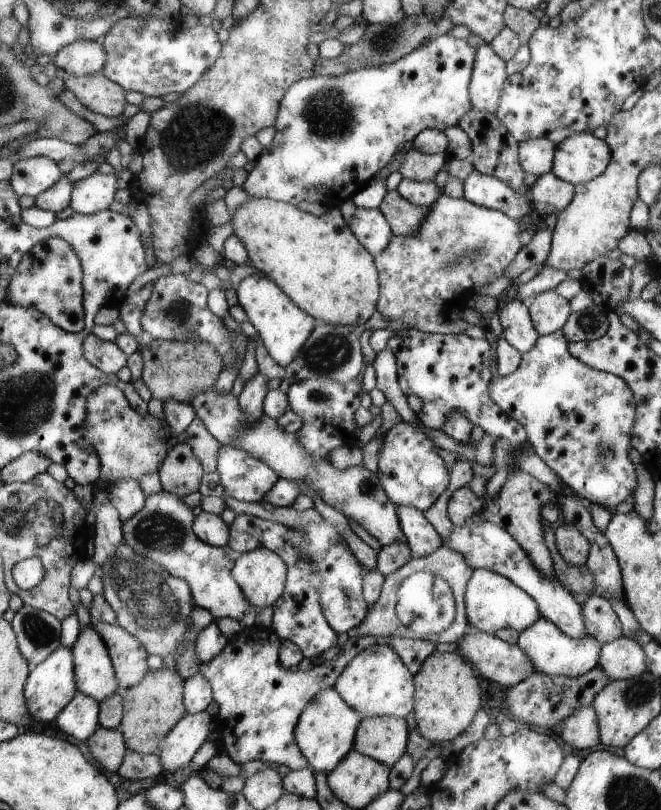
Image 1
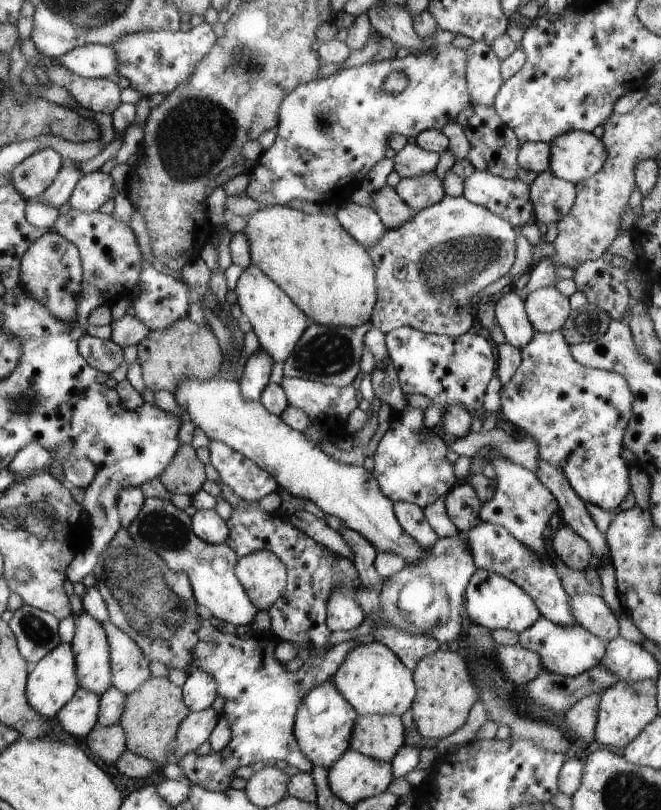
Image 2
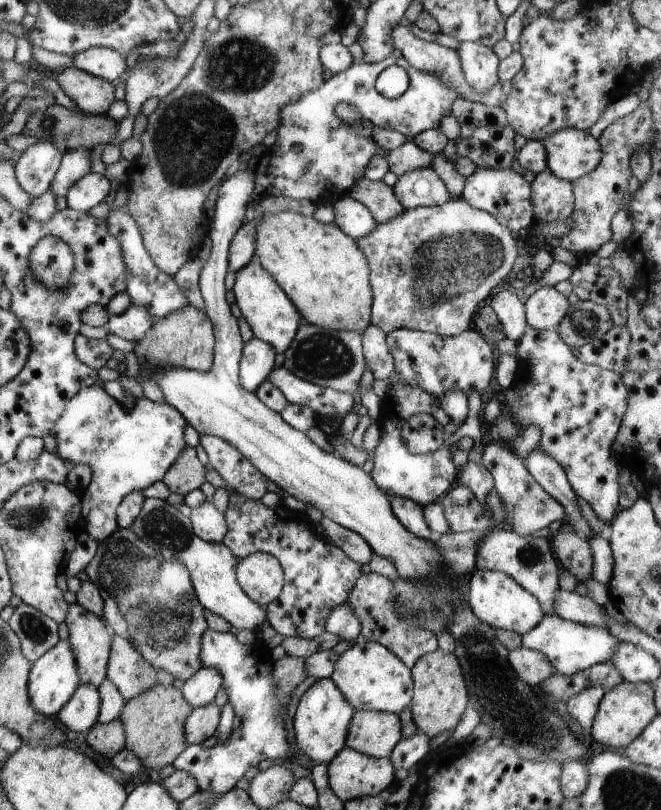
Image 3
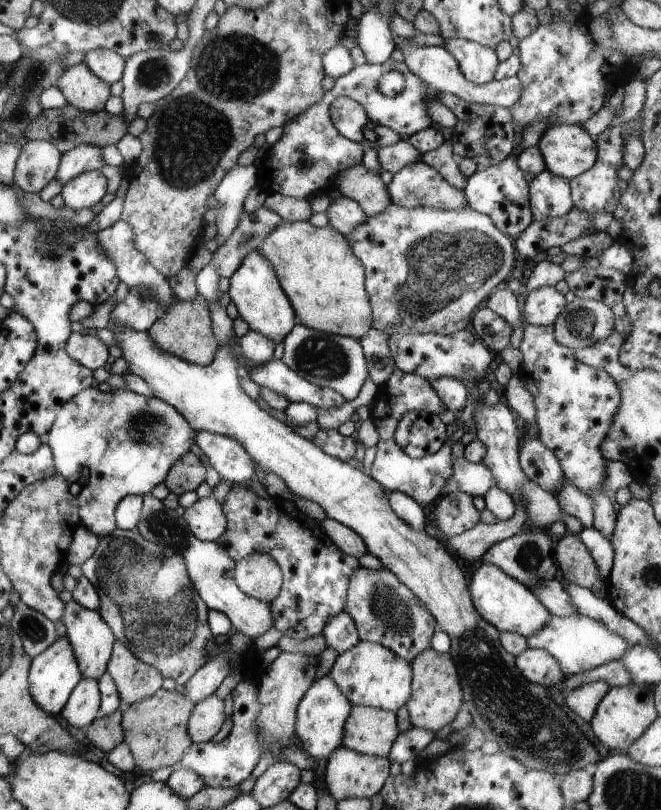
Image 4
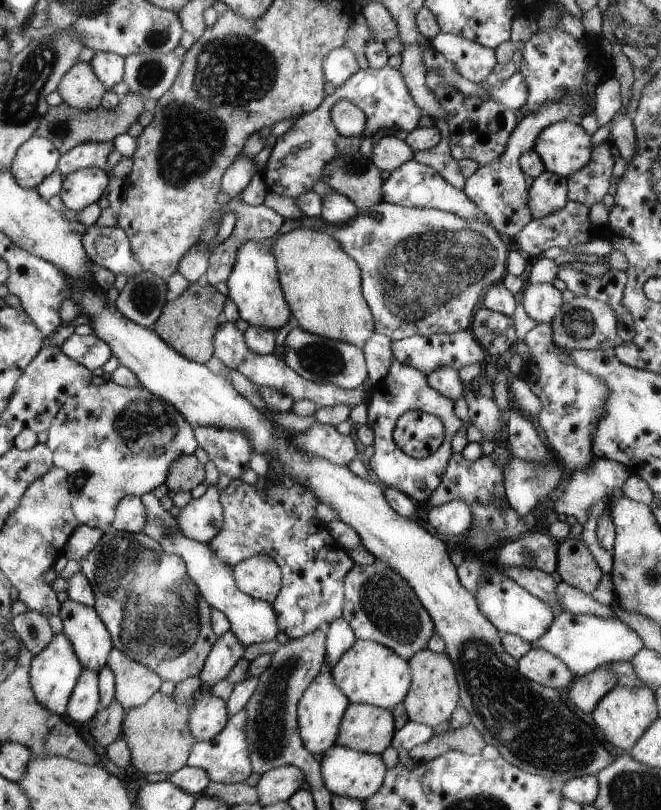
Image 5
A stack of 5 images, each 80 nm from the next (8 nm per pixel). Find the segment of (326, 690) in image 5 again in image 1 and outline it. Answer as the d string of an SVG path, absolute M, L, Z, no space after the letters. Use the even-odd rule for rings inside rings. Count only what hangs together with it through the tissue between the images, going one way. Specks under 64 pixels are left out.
M334 688L314 696L300 714L294 735L296 745L306 758L309 768L316 774L328 774L353 750L356 730L363 717L340 698Z

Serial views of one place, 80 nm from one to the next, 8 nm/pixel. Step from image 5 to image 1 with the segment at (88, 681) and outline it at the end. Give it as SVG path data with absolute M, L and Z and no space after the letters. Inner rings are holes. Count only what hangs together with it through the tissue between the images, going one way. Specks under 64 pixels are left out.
M82 692L60 712L56 725L66 735L82 742L89 741L98 731L100 708L92 696Z

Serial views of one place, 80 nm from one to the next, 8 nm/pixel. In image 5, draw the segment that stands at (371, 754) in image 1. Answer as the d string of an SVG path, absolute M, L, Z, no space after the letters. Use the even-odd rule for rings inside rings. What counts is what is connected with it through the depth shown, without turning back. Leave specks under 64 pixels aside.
M350 703L336 744L360 753L381 755L391 746L396 731L394 714L390 710L366 703Z

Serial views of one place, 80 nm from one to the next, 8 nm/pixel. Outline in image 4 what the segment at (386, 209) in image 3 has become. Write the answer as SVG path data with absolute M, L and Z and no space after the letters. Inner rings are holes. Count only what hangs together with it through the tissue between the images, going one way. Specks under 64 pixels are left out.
M363 163L348 168L348 172L342 172L336 186L343 196L358 202L370 218L394 204L378 172L368 172Z

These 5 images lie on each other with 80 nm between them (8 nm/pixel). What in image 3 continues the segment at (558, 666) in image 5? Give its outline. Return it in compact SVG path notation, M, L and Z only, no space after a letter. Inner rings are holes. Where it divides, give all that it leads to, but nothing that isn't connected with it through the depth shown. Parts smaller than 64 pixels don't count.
M523 646L510 651L508 660L517 677L537 690L544 680L550 679L555 674L551 661L542 652Z

